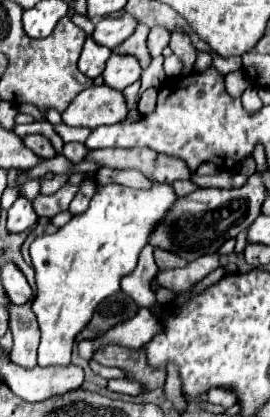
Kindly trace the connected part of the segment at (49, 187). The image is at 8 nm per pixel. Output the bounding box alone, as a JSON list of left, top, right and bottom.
[41,174,69,194]

